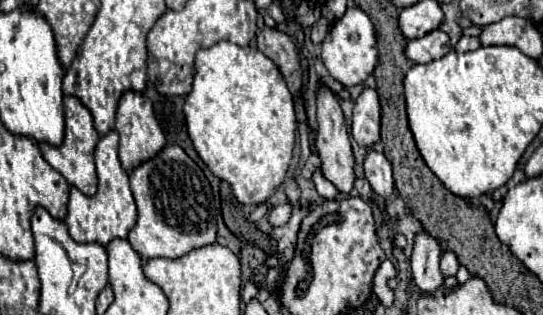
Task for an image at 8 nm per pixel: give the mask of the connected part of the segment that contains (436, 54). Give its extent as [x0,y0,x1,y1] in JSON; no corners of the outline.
[406,29,450,63]

